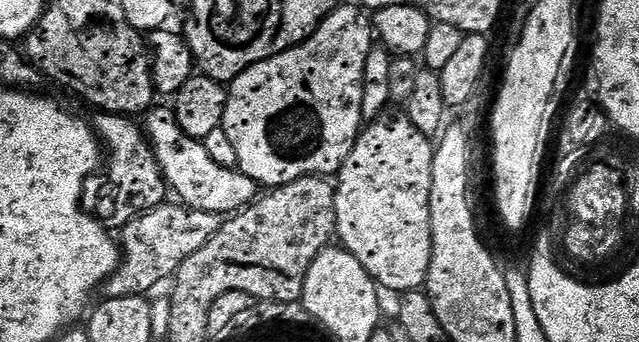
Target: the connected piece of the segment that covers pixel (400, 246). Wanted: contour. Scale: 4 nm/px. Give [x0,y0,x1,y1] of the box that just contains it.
[335,125,434,293]

